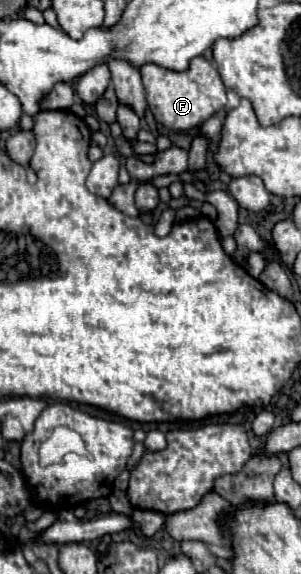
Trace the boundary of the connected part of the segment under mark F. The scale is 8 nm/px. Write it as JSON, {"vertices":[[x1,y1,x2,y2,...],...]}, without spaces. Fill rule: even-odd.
{"vertices":[[202,56,194,58,186,72,174,72,156,64,144,64,140,68,140,74,146,88,150,112,160,124,164,124,170,130,198,128,210,116,220,114,226,108,226,88,218,76,218,70,212,62,204,60]]}

